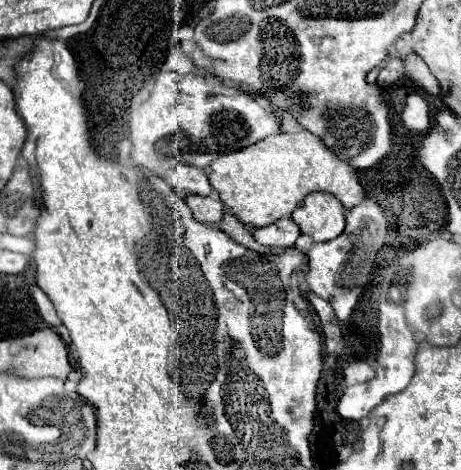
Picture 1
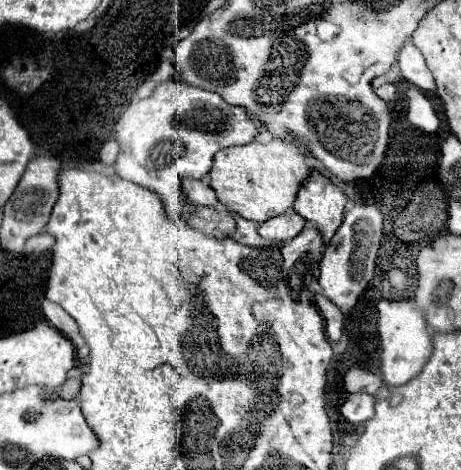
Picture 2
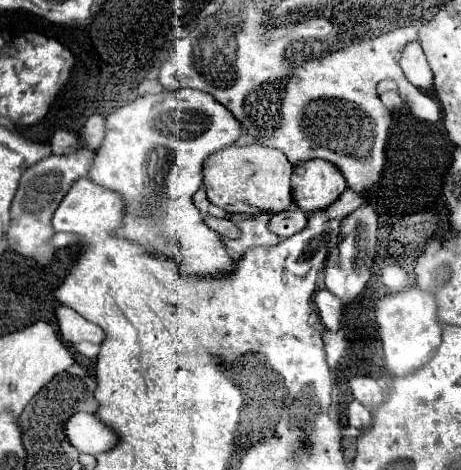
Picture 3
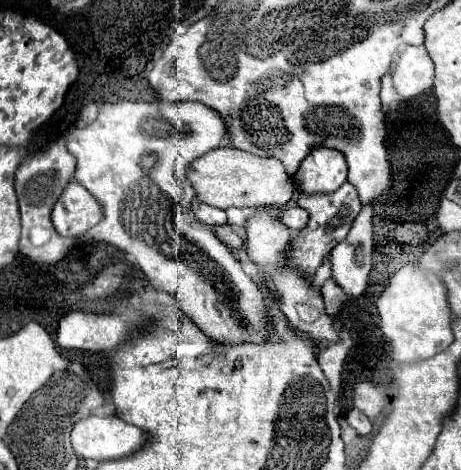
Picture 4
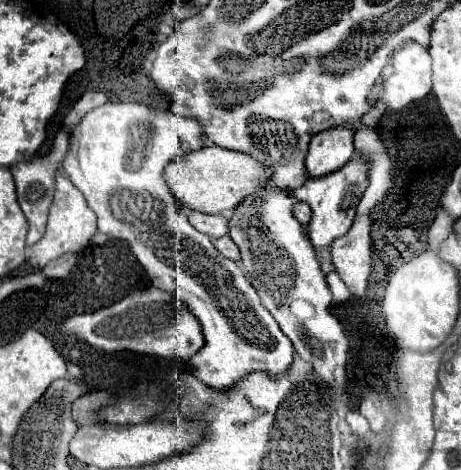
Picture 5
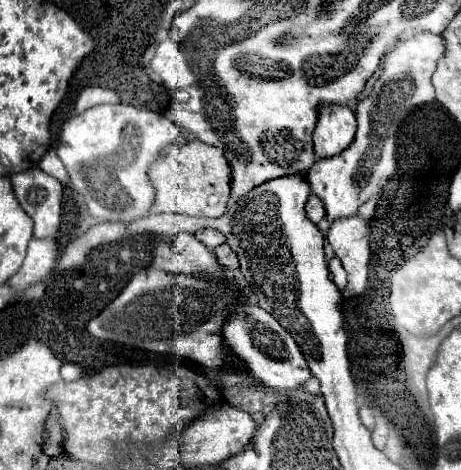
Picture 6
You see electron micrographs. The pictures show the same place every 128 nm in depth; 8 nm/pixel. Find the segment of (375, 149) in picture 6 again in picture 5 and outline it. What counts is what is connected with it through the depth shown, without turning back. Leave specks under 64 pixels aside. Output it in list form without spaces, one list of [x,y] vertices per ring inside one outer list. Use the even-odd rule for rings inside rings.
[[[418,42],[404,44],[392,56],[392,66],[394,72],[378,94],[378,104],[382,102],[388,112],[398,112],[432,90],[432,58],[426,46]],[[352,156],[340,172],[332,172],[332,176],[324,176],[324,180],[306,180],[304,186],[294,190],[296,200],[310,204],[312,208],[312,220],[306,228],[314,248],[322,248],[332,244],[334,238],[348,232],[352,226],[352,220],[356,216],[356,206],[360,202],[360,196],[368,188],[368,164],[366,160],[360,160],[360,156]]]

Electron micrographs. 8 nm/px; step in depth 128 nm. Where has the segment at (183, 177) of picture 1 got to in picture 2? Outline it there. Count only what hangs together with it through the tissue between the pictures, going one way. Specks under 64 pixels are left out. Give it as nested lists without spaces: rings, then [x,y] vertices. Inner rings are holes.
[[[184,180],[184,190],[186,190],[188,200],[190,200],[192,204],[210,206],[210,208],[218,204],[214,190],[212,190],[208,184],[200,182],[200,180]]]

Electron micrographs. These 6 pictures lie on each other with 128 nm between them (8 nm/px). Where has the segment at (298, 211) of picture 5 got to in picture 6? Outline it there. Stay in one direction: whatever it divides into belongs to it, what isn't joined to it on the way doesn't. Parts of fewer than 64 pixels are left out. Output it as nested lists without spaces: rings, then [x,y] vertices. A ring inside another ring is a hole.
[[[310,196],[310,198],[308,198],[306,214],[308,214],[308,218],[310,218],[314,224],[318,224],[318,222],[324,218],[324,204],[320,204],[320,198],[318,198],[318,196]]]

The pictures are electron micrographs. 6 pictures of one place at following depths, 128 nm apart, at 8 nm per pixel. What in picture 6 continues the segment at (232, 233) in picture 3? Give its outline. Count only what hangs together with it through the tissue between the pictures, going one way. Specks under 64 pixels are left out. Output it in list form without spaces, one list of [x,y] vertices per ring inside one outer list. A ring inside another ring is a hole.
[[[222,244],[222,246],[218,246],[216,250],[216,258],[218,258],[218,262],[226,268],[226,270],[238,270],[238,258],[236,258],[236,254],[232,252],[232,248],[228,246],[228,244]]]

